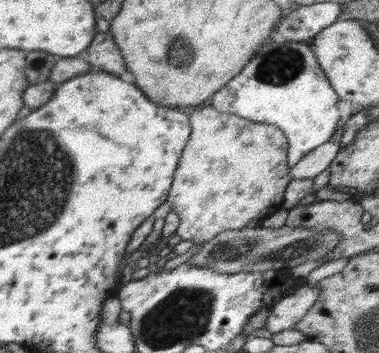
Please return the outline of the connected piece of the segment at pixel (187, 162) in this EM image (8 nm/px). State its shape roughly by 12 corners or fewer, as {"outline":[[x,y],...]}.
{"outline":[[212,106],[167,201],[194,245],[284,207],[288,141]]}

